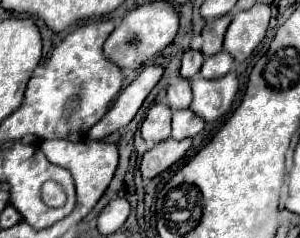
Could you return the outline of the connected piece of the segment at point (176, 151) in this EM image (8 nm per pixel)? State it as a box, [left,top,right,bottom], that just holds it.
[139,138,191,178]

